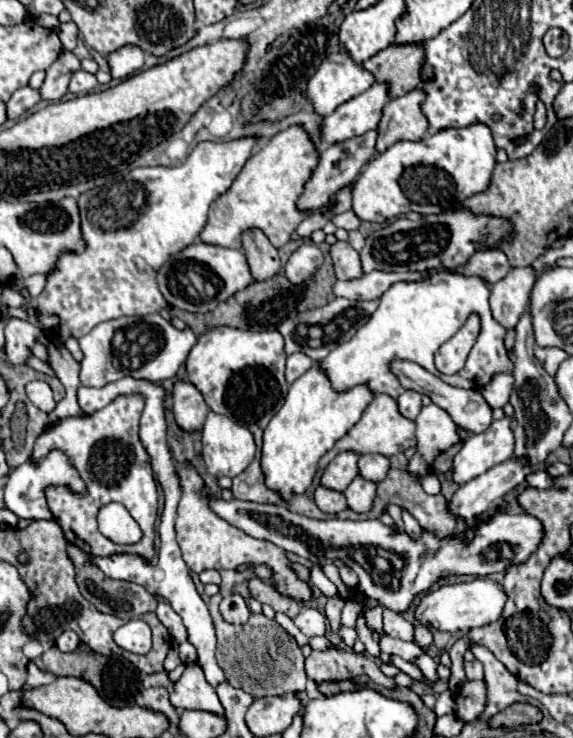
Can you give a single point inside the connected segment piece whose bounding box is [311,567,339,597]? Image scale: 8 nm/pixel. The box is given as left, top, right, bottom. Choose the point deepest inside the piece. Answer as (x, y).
(318, 578)

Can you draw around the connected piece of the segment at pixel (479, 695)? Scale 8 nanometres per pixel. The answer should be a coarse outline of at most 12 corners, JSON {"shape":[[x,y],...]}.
{"shape":[[465,681],[457,717],[473,721],[485,709],[485,683]]}

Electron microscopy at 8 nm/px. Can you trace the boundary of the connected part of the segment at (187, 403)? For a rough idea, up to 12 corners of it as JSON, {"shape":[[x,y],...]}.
{"shape":[[189,381],[173,387],[175,423],[191,433],[209,407]]}

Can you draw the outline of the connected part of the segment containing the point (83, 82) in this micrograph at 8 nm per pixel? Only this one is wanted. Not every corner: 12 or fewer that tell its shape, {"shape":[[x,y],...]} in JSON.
{"shape":[[75,71],[69,91],[91,93],[97,87],[95,75]]}

